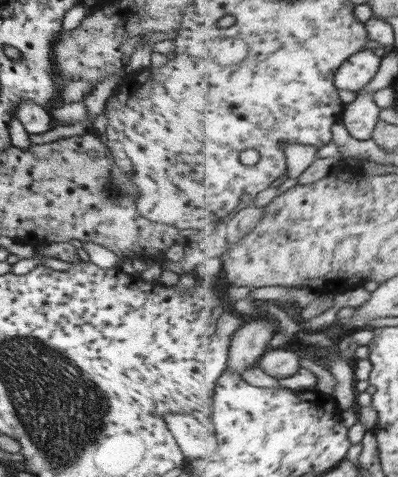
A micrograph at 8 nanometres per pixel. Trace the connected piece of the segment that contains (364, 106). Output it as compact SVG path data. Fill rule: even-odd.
M370 89L364 90L364 95L346 105L342 121L356 139L372 139L377 130L382 108L374 99L375 92Z

